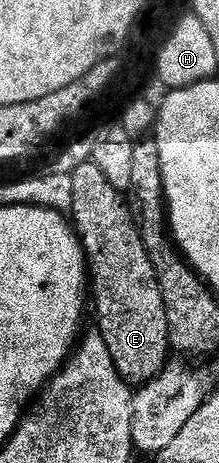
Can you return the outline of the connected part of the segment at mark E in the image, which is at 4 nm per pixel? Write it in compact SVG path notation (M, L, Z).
M89 161L78 167L71 174L72 183L72 203L71 211L69 213L71 222L74 226L74 231L81 240L81 249L85 252L85 262L87 265L88 275L91 277L91 308L97 311L97 324L95 324L96 331L101 333L103 342L107 342L107 350L111 350L111 362L115 362L115 370L122 376L122 378L130 384L130 386L140 386L151 382L165 369L167 361L171 356L171 349L169 347L169 331L167 330L167 306L163 306L163 290L159 290L159 278L155 266L151 262L151 258L145 249L145 243L138 230L138 223L136 222L134 213L126 200L126 197L115 190L111 182L104 177L103 170L99 166Z

